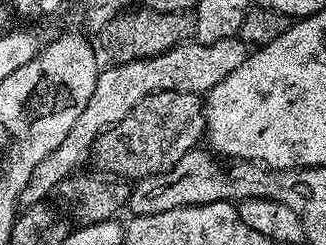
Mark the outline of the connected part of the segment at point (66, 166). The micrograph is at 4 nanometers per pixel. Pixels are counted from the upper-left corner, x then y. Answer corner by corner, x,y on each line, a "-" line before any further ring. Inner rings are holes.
235,36
209,45
175,45
162,55
121,65
109,64
108,69
101,68
96,74
94,95
90,95
90,103
82,107
82,115
78,115
78,120
75,121
74,127
70,127
66,139
62,139
62,143
58,143
58,147
54,147
54,151
50,151
50,155
46,155
42,163
38,163
34,175
30,175
30,183
22,187
20,205
27,207
41,204
51,194
52,189
62,183
62,179
73,176
83,166
80,164
91,158
92,148
98,138
122,119
126,119
126,115
130,115
132,108
142,103
142,99
158,91
186,91
206,95
211,89
218,87
218,83
222,83
222,79
226,79
230,71
242,67
249,52
249,46
245,45
239,36

